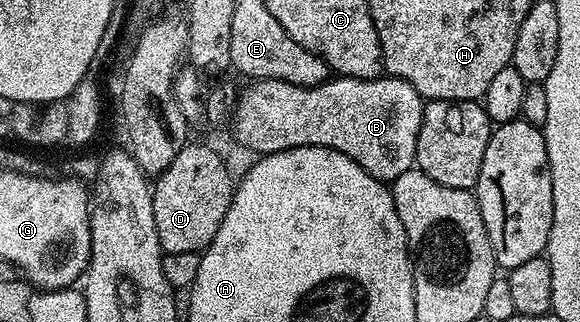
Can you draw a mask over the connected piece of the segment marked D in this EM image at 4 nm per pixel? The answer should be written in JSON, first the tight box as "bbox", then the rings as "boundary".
{"bbox":[152,142,234,254],"boundary":[[[189,142],[166,166],[166,170],[155,177],[152,189],[154,206],[154,226],[158,230],[160,250],[165,254],[203,253],[210,246],[234,191],[234,176],[228,173],[224,160],[212,148],[204,144]]]}

